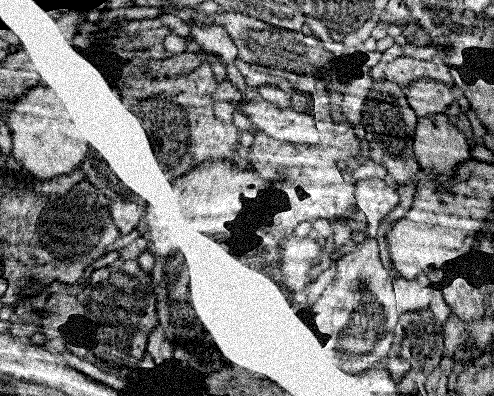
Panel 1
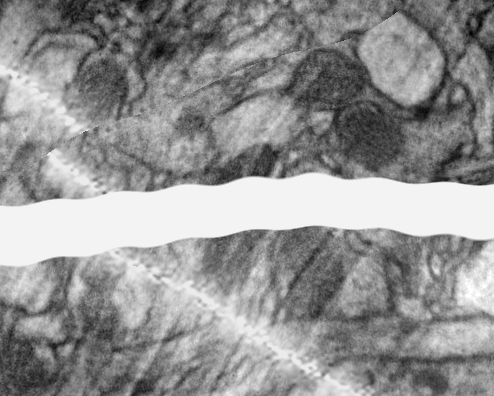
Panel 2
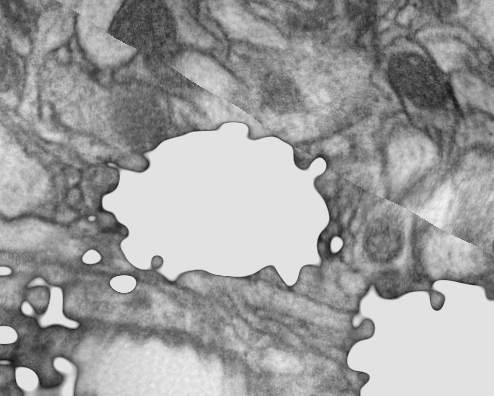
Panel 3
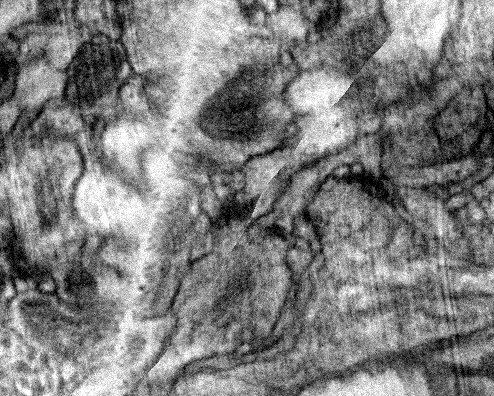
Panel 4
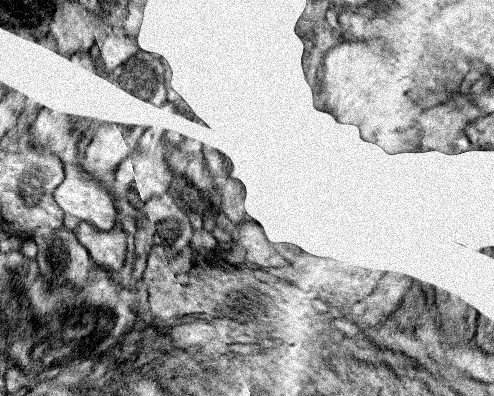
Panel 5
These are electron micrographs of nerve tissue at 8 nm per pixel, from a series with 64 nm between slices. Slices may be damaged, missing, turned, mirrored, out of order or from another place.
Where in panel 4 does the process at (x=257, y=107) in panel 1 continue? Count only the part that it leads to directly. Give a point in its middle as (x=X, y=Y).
(x=289, y=26)

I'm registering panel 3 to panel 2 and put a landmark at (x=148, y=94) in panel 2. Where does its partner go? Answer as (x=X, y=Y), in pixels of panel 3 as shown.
(x=368, y=85)

